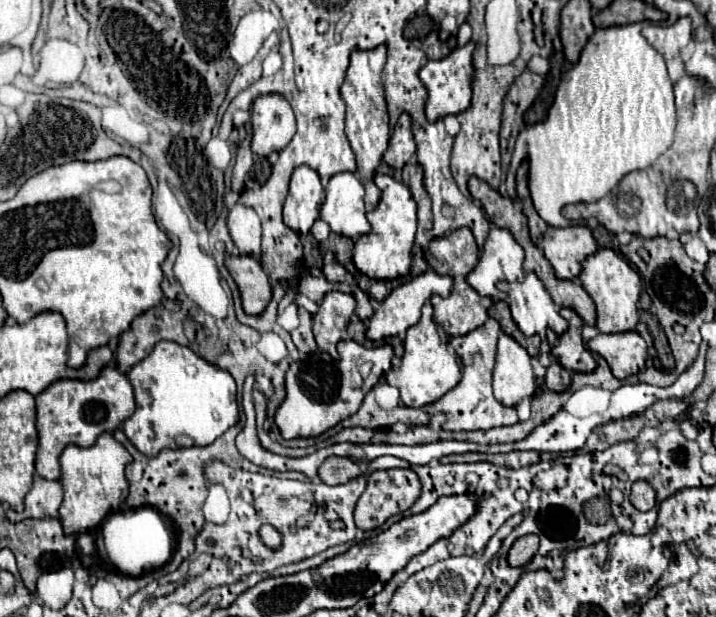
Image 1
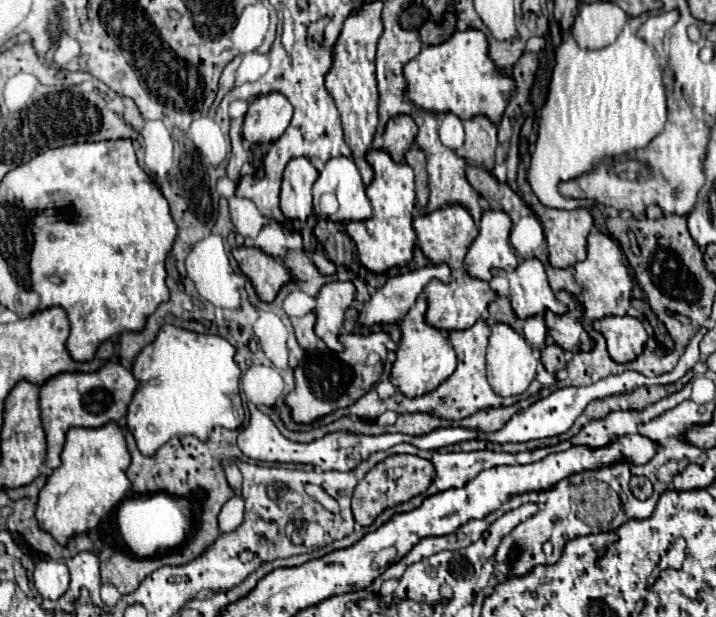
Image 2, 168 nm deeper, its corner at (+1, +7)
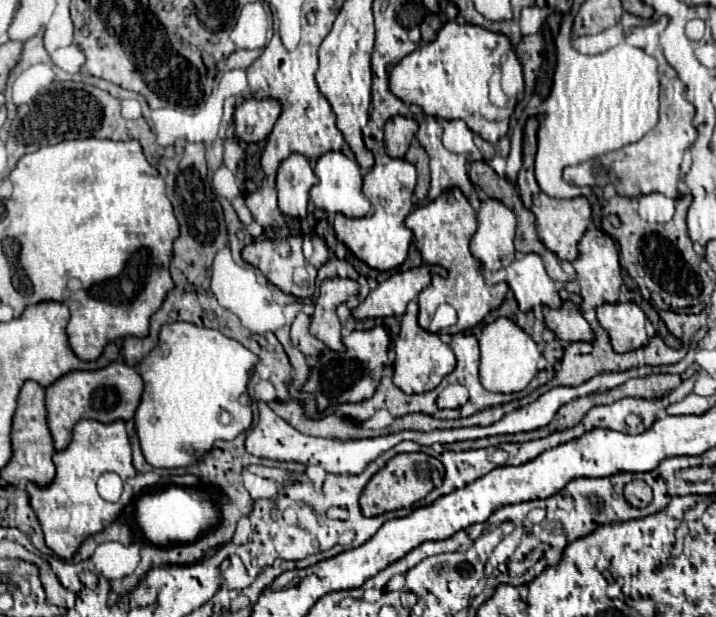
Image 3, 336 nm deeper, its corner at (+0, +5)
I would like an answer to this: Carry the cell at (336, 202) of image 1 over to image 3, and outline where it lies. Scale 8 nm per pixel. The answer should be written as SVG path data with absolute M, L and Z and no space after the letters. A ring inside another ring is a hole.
M327 152L323 156L317 158L317 164L313 168L315 176L319 178L317 184L311 188L311 202L329 212L329 214L345 214L349 218L361 218L363 214L371 214L371 204L367 202L361 186L363 186L363 176L359 170L359 164L355 160L349 160L345 154L341 152Z

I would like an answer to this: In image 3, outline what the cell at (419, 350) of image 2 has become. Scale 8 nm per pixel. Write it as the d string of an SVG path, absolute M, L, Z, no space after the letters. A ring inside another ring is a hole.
M413 300L407 306L405 318L401 318L401 334L395 342L395 370L393 370L393 382L399 386L405 394L421 394L429 392L455 368L455 354L453 350L439 340L437 334L431 334L423 330L417 324L417 300Z

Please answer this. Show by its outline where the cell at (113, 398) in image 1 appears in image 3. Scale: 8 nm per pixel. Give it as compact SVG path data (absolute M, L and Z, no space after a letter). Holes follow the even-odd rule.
M111 362L109 366L91 372L83 372L83 370L67 372L63 378L59 378L57 382L45 388L47 422L53 434L55 450L67 448L67 444L71 442L73 426L83 418L93 418L105 424L133 418L141 394L143 394L143 378L137 374L135 368L127 366L125 362Z

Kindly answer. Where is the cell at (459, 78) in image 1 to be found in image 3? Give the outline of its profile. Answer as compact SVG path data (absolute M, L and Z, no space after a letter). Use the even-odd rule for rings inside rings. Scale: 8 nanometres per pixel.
M447 22L437 32L433 42L419 46L393 66L389 72L389 90L405 104L421 106L429 116L463 120L475 134L495 144L507 134L511 112L489 102L487 80L495 70L499 70L505 78L505 92L509 96L519 96L519 82L523 92L523 68L519 74L519 64L521 62L515 54L515 46L505 34L497 34L475 24Z

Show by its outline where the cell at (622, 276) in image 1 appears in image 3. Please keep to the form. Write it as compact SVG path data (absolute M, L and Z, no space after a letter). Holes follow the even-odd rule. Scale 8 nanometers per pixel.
M589 226L583 238L579 240L579 256L573 260L573 268L577 270L577 282L581 284L581 310L597 308L603 302L617 302L619 300L619 288L623 284L621 268L619 268L619 252L615 242L609 234L599 230L597 226Z

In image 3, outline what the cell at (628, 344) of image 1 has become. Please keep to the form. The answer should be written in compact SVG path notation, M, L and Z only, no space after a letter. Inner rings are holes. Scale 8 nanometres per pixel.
M605 302L597 308L597 320L607 330L613 350L619 354L637 350L649 340L645 332L647 316L635 302Z

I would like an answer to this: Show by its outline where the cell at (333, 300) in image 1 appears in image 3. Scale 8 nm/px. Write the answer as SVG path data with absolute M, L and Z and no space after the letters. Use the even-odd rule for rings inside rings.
M327 278L321 282L319 298L315 302L315 314L311 316L311 334L335 352L345 350L339 332L341 324L335 310L341 302L358 292L359 284L351 278Z

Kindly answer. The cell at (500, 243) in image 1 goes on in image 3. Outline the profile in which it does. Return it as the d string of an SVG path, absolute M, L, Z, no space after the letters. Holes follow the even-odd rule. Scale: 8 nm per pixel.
M487 198L477 212L479 228L471 238L471 252L483 262L485 270L499 270L515 258L515 214L499 200Z

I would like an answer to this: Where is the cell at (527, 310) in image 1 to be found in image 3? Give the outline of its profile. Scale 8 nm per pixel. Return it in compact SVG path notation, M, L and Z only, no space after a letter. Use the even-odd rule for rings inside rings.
M523 254L515 258L509 266L487 272L485 282L507 282L523 312L533 310L535 306L561 306L555 282L547 276L543 260L537 254Z

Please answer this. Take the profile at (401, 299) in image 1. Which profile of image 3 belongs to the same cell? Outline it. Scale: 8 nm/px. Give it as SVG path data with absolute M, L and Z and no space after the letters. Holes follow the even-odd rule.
M421 264L419 268L393 274L391 278L381 282L375 290L371 290L367 300L353 308L352 315L363 320L363 318L385 318L405 314L407 304L413 298L417 298L423 288L431 284L431 270L433 266Z

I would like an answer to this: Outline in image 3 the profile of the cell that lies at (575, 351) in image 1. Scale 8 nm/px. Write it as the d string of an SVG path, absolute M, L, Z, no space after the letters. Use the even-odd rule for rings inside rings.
M563 292L563 306L559 310L543 308L543 314L547 328L551 328L557 338L565 342L591 342L593 330L575 306L571 294Z

